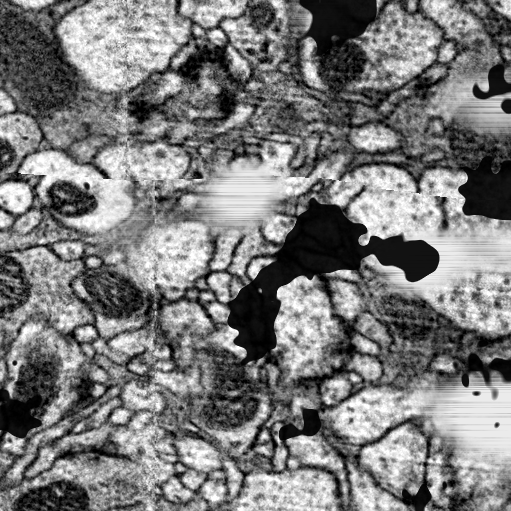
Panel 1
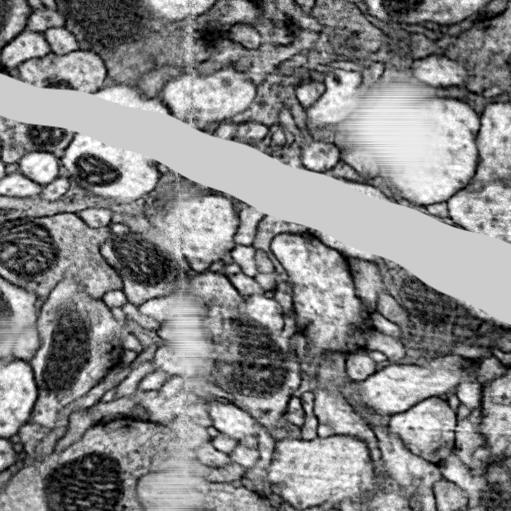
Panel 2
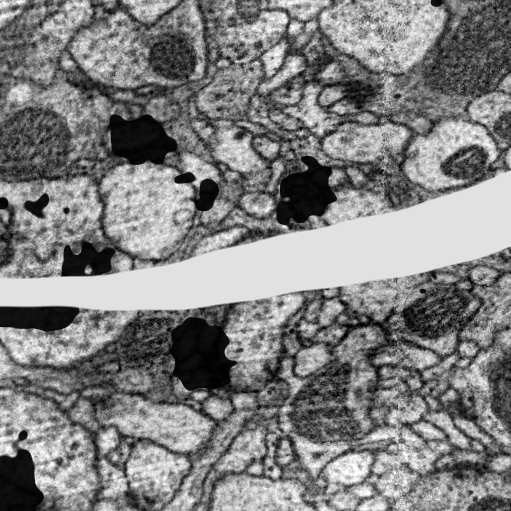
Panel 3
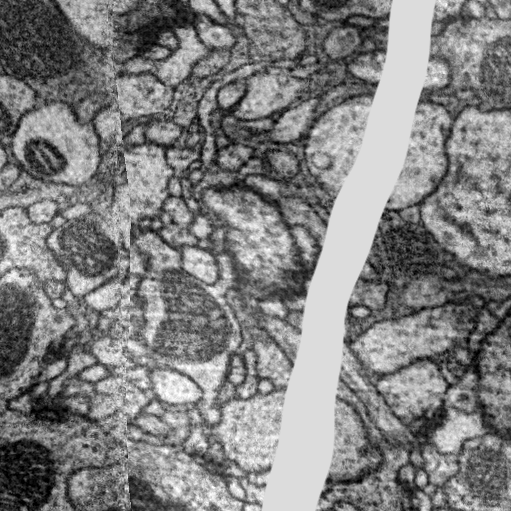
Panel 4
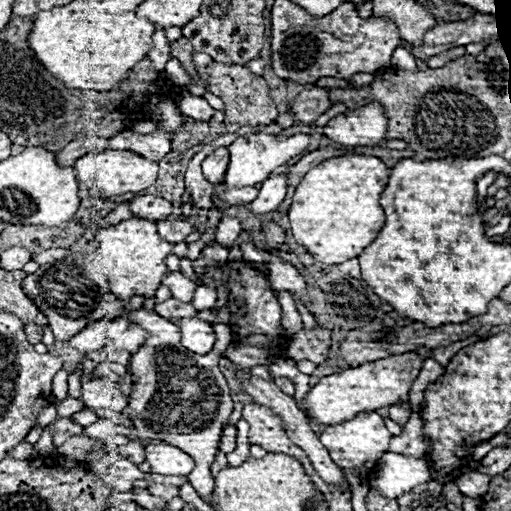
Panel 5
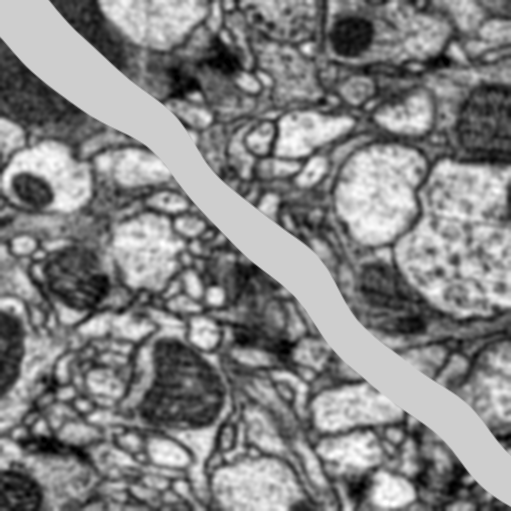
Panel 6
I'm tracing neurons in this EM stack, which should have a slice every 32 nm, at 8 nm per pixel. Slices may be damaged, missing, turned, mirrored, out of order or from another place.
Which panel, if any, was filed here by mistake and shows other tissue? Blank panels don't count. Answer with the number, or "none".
none

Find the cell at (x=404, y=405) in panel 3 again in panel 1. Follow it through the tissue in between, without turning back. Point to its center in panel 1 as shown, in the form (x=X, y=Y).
(x=136, y=396)

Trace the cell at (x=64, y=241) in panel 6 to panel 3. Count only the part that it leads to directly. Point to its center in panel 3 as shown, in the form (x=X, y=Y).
(x=442, y=278)

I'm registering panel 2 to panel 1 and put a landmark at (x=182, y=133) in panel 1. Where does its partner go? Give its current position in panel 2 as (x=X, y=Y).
(x=248, y=59)

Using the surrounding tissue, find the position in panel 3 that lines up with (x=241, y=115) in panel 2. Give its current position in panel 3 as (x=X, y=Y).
(x=335, y=159)

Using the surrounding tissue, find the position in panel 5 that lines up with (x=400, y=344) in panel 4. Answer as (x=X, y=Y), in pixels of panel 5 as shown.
(x=345, y=397)

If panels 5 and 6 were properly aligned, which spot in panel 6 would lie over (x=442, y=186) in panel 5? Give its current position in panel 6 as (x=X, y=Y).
(x=478, y=188)

